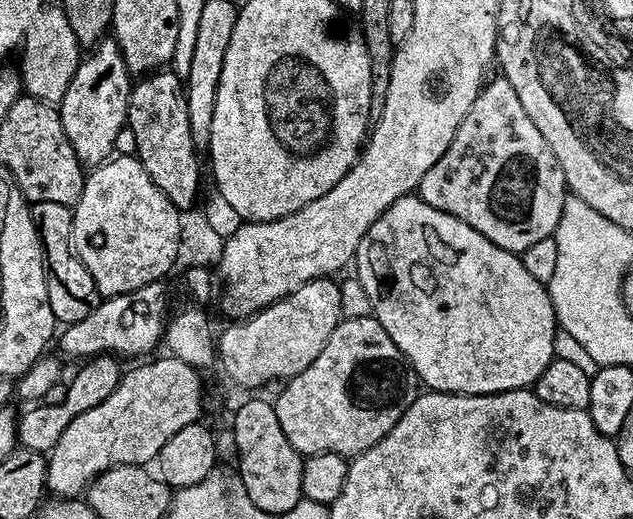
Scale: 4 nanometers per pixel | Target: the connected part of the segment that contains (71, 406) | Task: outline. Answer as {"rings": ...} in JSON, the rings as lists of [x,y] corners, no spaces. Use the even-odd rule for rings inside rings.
{"rings":[[[99,355],[91,357],[78,369],[78,374],[66,385],[66,394],[60,399],[60,403],[34,403],[29,407],[21,410],[18,419],[18,445],[23,449],[31,449],[37,453],[49,455],[56,447],[56,443],[60,443],[60,435],[64,435],[64,431],[68,427],[68,423],[72,423],[72,419],[76,419],[76,415],[84,415],[84,411],[92,411],[92,407],[96,407],[99,403],[104,403],[104,399],[108,399],[108,395],[112,395],[112,391],[116,391],[116,387],[120,383],[124,372],[124,365],[117,356]]]}

